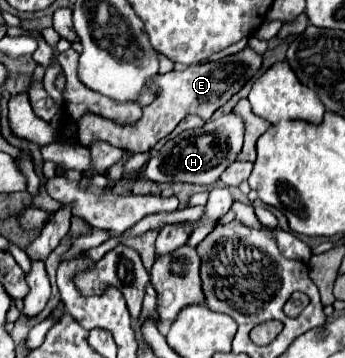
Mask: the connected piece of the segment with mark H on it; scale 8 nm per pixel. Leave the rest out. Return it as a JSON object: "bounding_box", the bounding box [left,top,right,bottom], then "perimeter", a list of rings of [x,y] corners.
{"bounding_box":[145,115,243,185],"perimeter":[[[223,115],[217,121],[209,119],[199,129],[189,129],[165,143],[147,163],[145,177],[155,183],[201,183],[211,185],[235,161],[243,145],[243,121],[237,115]]]}

